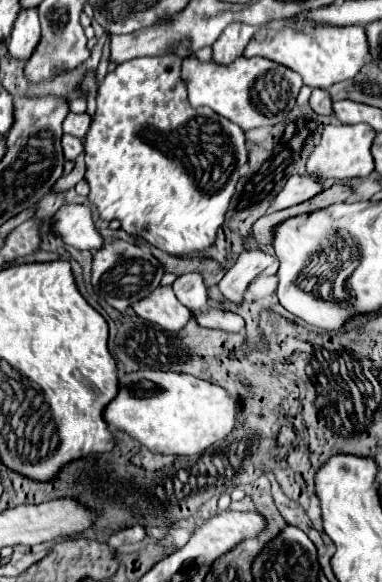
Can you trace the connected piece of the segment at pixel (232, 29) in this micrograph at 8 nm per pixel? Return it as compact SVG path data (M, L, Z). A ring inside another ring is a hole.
M233 22L229 24L223 34L213 44L213 60L221 64L229 64L239 58L255 34L255 26Z

